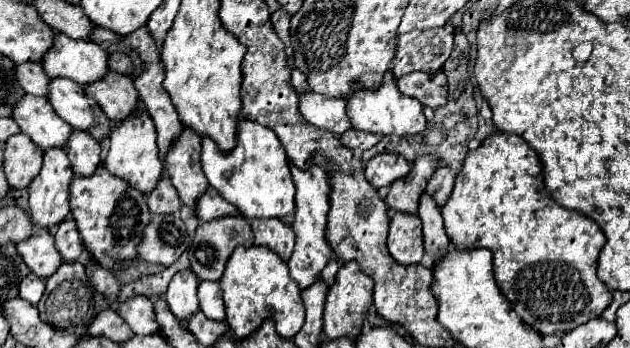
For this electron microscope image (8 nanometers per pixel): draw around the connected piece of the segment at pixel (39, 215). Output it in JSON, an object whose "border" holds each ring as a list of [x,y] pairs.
{"border":[[[46,150],[44,166],[40,174],[28,186],[30,192],[30,216],[40,228],[52,228],[60,224],[70,212],[70,182],[74,178],[64,150]]]}

